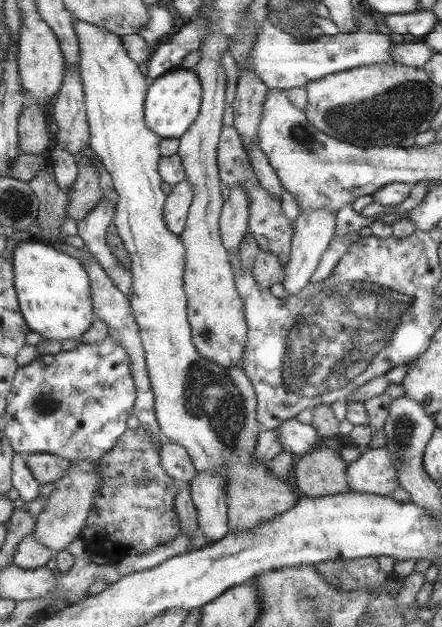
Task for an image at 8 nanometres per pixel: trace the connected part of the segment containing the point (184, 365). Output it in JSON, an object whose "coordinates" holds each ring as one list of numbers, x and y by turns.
{"coordinates":[[77,18,74,19,74,26,76,34,79,36,80,40,81,76,83,76,83,84,85,86,87,118,89,119,89,130,92,136,90,146,97,156,101,158,104,168,112,174,115,189,119,194,119,203,116,208,117,218,115,219,115,222,132,260,131,272,133,273,133,292,130,296,130,303,132,304,132,310,134,311,136,322,140,326,141,338,144,344,144,349,146,350,149,376,152,380,153,390,155,391,156,415,161,426,163,437,165,440,170,440,172,443,185,445,185,448,187,448,190,456,193,458,197,472,221,471,221,473,227,477,227,486,225,486,225,489,227,489,227,507,229,507,229,527,231,527,231,531,253,529,253,527,257,527,257,525,261,525,261,523,265,523,265,521,269,521,273,519,273,517,277,517,277,515,281,515,281,513,291,510,291,508,297,505,299,496,293,494,293,491,295,490,289,486,287,480,281,480,281,478,279,478,271,468,266,466,267,462,261,463,260,461,255,461,253,459,255,449,257,449,257,443,259,443,259,435,261,435,261,430,263,430,263,428,257,418,257,393,255,392,255,387,253,387,253,383,251,383,251,379,249,379,247,373,241,366,223,367,223,365,219,365,203,357,199,352,199,349,197,349,195,344,193,344,192,325,189,323,188,318,188,296,185,292,184,276,185,267,187,266,186,249,180,236,171,232,169,226,164,220,164,207,166,206,168,195,164,192,163,184,165,183,160,173,160,160,162,158,160,148,163,138,161,138,161,136,156,132,153,132,153,129,149,128,146,120,146,98,151,86,151,79,148,75,141,72,141,68,137,65,137,61,133,60,133,57,129,56,129,51,127,51,125,45,123,45,123,39,121,39,117,33,113,33,109,29,104,29,95,24,91,24,89,21,83,21]]}

